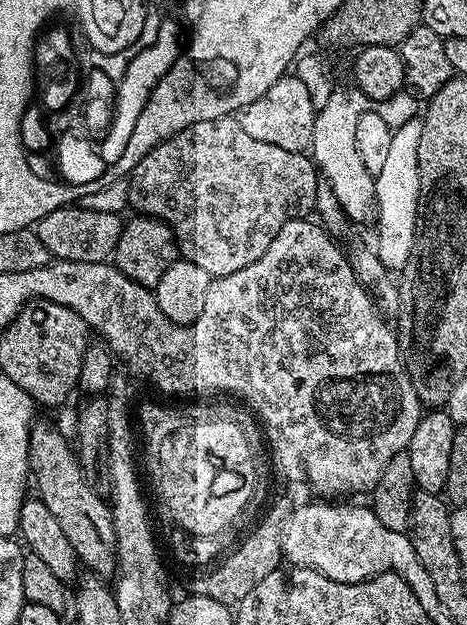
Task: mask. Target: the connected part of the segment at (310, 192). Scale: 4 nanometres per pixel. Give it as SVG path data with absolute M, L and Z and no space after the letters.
M231 115L219 116L206 122L194 122L190 126L186 126L186 130L166 138L161 144L154 146L154 150L150 150L141 158L138 166L134 166L134 170L127 177L127 182L128 208L133 213L141 216L153 216L155 220L160 220L166 226L170 226L176 239L179 255L185 260L194 262L194 266L198 266L201 270L206 270L209 278L215 278L234 274L237 270L242 270L242 266L250 266L254 262L258 262L258 258L262 258L262 254L266 254L270 242L274 242L274 236L278 234L278 230L282 230L282 226L286 226L286 222L307 217L316 207L315 194L318 190L319 179L311 155L304 152L282 150L279 146L270 146L270 142L258 142L258 138L250 138L250 134L246 134L246 130L242 130L242 126L236 121L235 115Z

